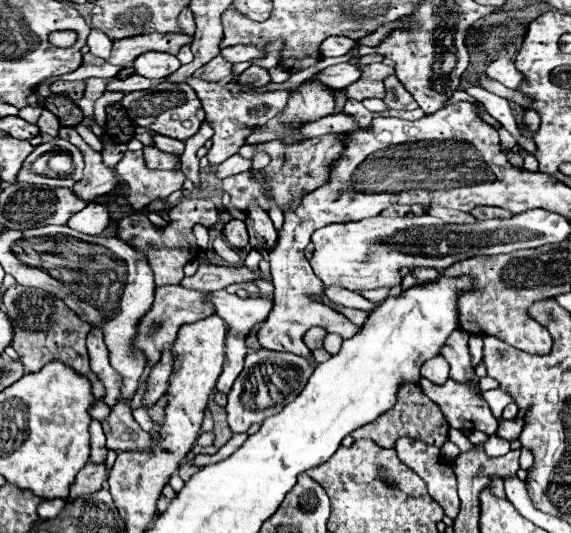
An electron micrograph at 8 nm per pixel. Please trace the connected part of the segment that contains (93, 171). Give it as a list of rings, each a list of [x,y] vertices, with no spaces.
[[[85,144],[83,158],[85,158],[85,174],[83,174],[81,182],[77,182],[77,184],[71,188],[77,198],[83,198],[85,202],[89,202],[89,200],[93,200],[95,196],[101,196],[101,194],[105,194],[105,192],[117,188],[119,178],[115,176],[115,172],[113,172],[111,168],[103,166],[99,152],[91,150],[91,148]]]

